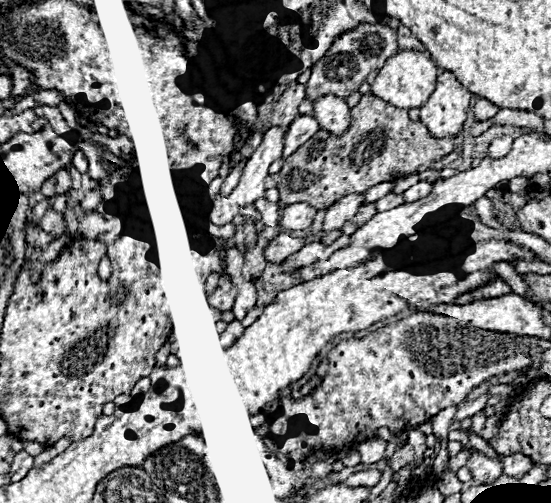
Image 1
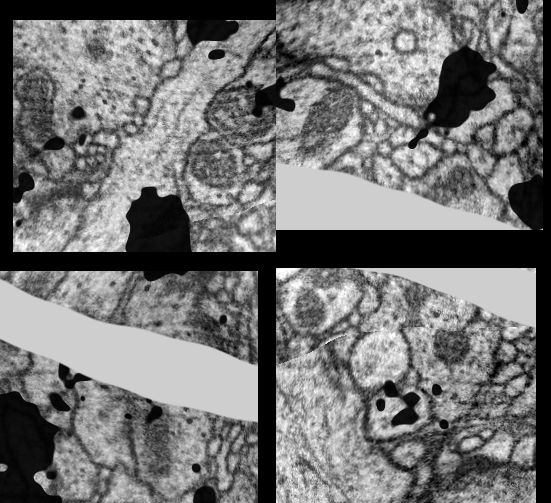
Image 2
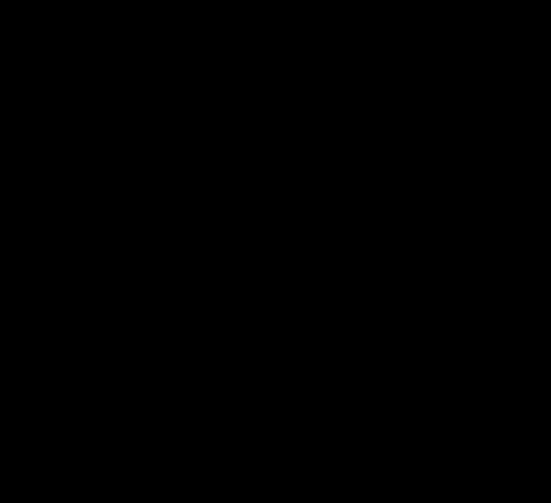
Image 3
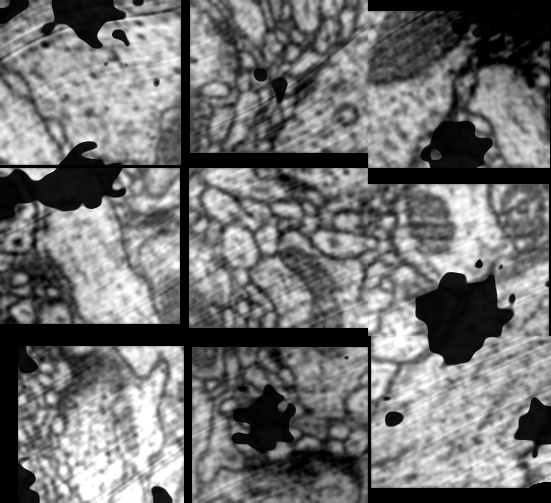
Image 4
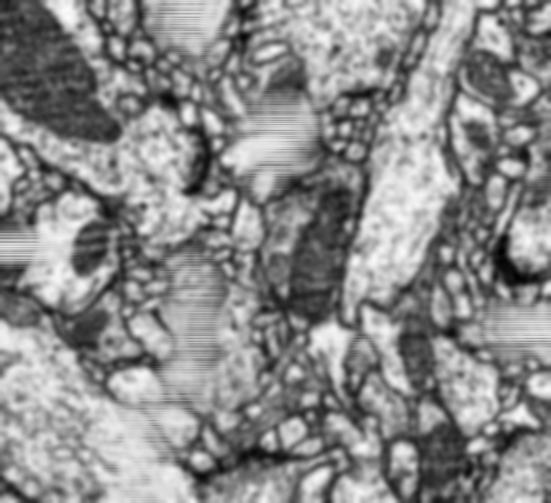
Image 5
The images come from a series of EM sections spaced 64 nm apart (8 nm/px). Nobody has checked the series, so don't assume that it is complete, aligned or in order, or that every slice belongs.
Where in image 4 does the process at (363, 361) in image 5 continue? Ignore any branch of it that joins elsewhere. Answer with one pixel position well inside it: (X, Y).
(172, 415)

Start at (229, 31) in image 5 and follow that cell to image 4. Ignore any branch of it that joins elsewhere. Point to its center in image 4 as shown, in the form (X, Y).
(245, 62)

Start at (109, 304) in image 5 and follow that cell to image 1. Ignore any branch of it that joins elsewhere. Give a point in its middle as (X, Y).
(347, 64)

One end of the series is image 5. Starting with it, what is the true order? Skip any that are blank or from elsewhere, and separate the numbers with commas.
5, 4, 2, 1

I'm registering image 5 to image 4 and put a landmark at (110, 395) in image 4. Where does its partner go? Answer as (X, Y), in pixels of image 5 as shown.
(424, 333)

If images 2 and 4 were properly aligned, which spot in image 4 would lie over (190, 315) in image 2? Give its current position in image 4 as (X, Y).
(75, 388)

